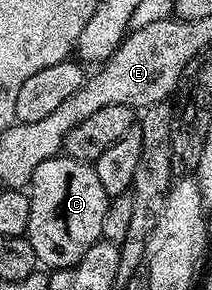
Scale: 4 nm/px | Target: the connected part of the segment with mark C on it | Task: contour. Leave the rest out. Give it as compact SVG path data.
M66 155L50 157L33 171L29 186L29 227L26 237L33 243L40 266L48 270L68 269L78 263L100 241L109 200L94 164Z

